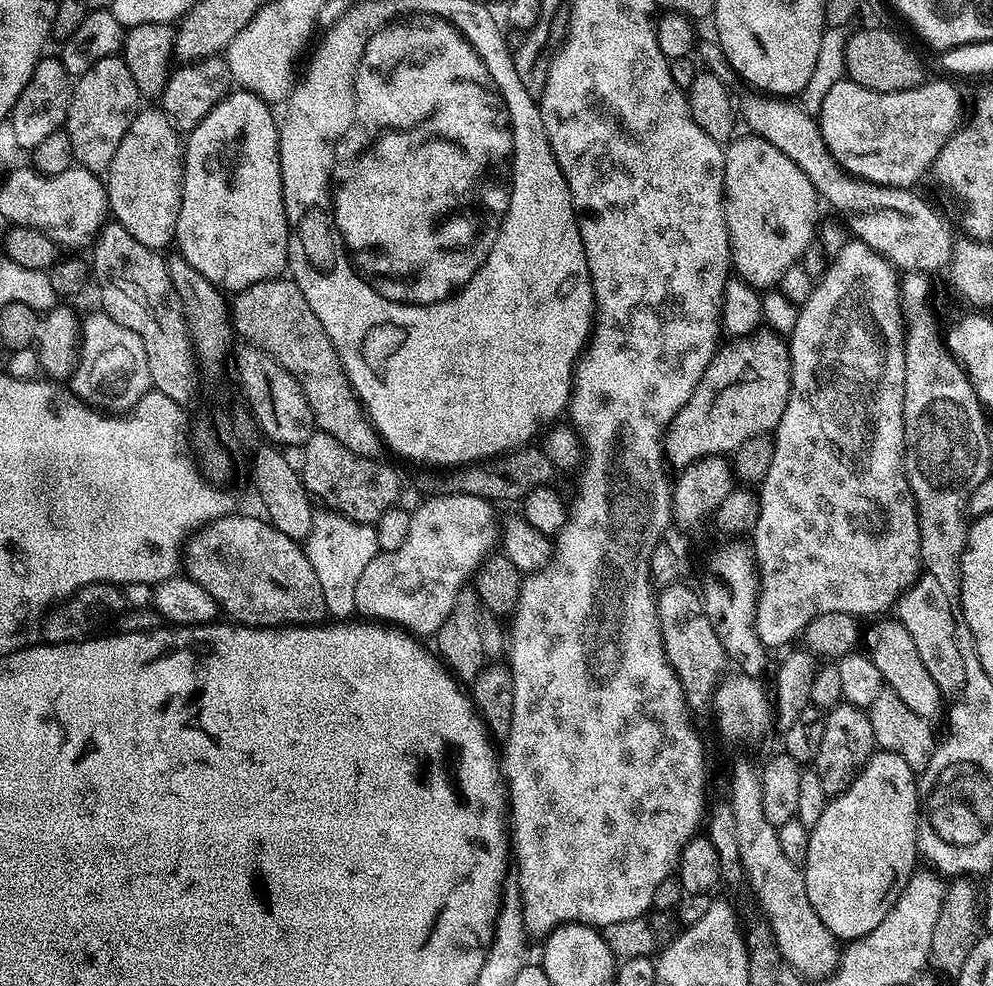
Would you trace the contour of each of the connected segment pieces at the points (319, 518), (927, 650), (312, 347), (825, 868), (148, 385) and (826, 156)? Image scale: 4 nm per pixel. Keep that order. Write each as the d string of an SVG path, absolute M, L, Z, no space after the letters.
M317 511L312 517L312 530L306 541L306 551L310 566L314 566L314 574L318 574L329 617L336 622L355 617L354 589L358 587L358 577L365 572L370 558L374 558L380 551L375 527L347 520L334 511Z
M921 574L900 593L894 605L895 619L906 626L910 638L914 638L914 646L926 665L930 678L934 678L934 686L945 697L955 697L966 682L966 665L962 662L962 653L958 651L958 638L954 634L958 616L954 611L954 602L946 598L939 583L932 576Z
M263 280L235 293L230 300L230 319L233 333L241 341L266 350L295 378L298 386L302 386L302 394L306 394L306 402L310 402L319 431L330 434L330 438L342 442L346 450L359 456L376 458L381 455L381 441L364 406L356 397L322 322L318 322L318 314L310 310L310 302L306 302L306 294L298 290L295 280Z
M883 750L877 751L868 759L868 763L852 779L852 784L847 790L840 793L839 796L833 796L829 799L826 810L822 810L822 818L818 818L816 825L809 831L808 849L806 850L806 858L802 865L802 871L804 873L804 881L806 882L806 898L810 898L810 906L814 906L814 914L818 914L818 918L822 918L826 930L830 930L837 941L851 942L862 938L866 934L870 934L870 930L874 930L874 926L878 926L878 922L882 922L882 918L886 918L886 914L894 906L894 902L898 902L898 898L902 894L906 882L910 882L912 873L917 871L918 868L916 833L918 831L919 814L920 798L918 795L917 773L912 772L910 766L906 766L906 762L902 762L902 758L898 758L898 754Z
M103 310L84 316L81 328L80 357L70 377L76 395L102 410L131 410L152 388L150 366L146 362L146 346L134 330L118 326Z
M748 94L744 100L744 112L742 108L742 120L749 124L755 135L762 137L766 142L778 146L786 158L792 162L810 179L817 195L824 199L844 218L845 227L855 239L875 250L884 260L887 260L894 268L905 272L932 272L942 269L950 264L954 255L955 236L947 222L935 212L935 210L913 189L886 187L882 184L872 184L868 181L858 180L850 176L836 159L830 154L824 139L820 134L820 125L814 119L813 113L804 111L799 103L791 102L786 98L765 98L760 94Z

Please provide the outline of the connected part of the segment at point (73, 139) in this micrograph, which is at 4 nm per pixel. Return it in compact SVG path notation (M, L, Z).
M123 55L102 58L102 62L94 62L86 74L75 77L66 125L73 161L91 172L107 173L118 150L118 142L122 142L126 130L130 130L130 122L134 122L141 107L140 91L134 86L134 77L130 75L130 66L126 66Z

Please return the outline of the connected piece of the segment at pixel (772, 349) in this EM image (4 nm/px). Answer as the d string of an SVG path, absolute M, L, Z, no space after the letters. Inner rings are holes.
M757 330L748 336L732 338L728 345L717 347L710 366L702 374L694 394L668 423L662 439L663 455L667 463L679 470L707 456L724 456L736 451L746 438L775 433L778 422L788 405L788 391L792 385L792 359L788 344L771 330Z

